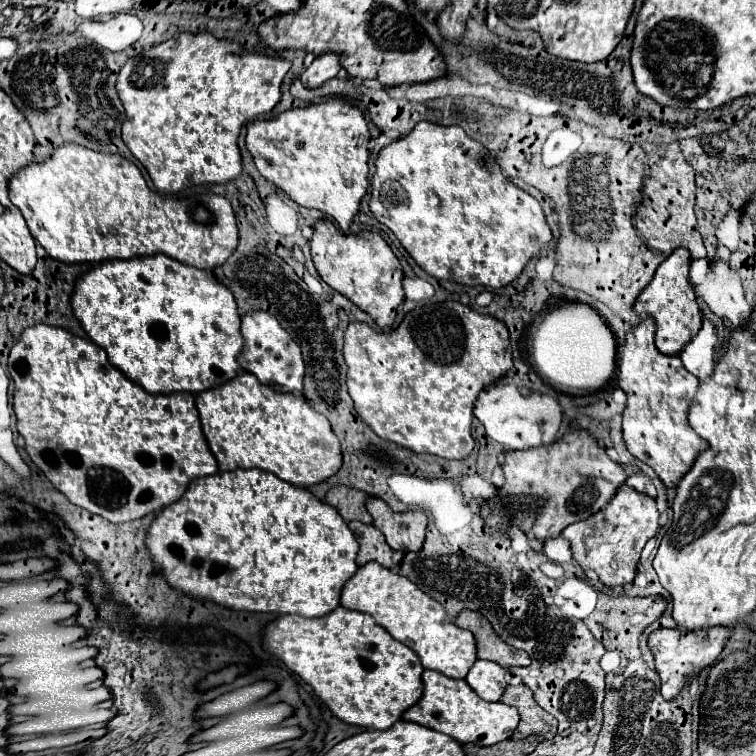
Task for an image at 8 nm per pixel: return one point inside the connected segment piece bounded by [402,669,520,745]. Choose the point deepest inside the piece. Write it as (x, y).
(450, 706)

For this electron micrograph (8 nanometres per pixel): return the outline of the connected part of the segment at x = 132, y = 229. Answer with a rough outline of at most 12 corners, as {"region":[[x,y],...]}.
{"region":[[60,145],[8,183],[64,263],[164,253],[214,269],[232,205],[154,193],[122,155]]}

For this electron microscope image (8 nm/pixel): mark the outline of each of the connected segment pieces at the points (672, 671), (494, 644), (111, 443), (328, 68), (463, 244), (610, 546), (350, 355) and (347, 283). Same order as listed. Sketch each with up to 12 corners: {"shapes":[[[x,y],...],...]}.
{"shapes":[[[728,631],[648,635],[662,697],[678,699],[722,653]],[[476,611],[458,613],[458,627],[476,639],[478,659],[502,667],[530,665],[526,651],[508,647],[488,619]],[[32,325],[8,371],[24,451],[112,523],[218,471],[194,395]],[[324,53],[304,69],[304,87],[320,87],[336,77],[336,55]],[[462,127],[386,145],[370,211],[432,277],[498,289],[552,239]],[[622,485],[568,525],[574,561],[604,585],[634,581],[658,531],[652,497]],[[458,301],[344,333],[378,437],[466,459],[506,325]],[[314,223],[324,283],[392,327],[404,271],[378,233]]]}

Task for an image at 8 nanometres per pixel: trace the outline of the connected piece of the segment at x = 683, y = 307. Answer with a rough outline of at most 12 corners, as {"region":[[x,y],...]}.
{"region":[[678,247],[634,303],[676,355],[700,331],[690,251]]}

